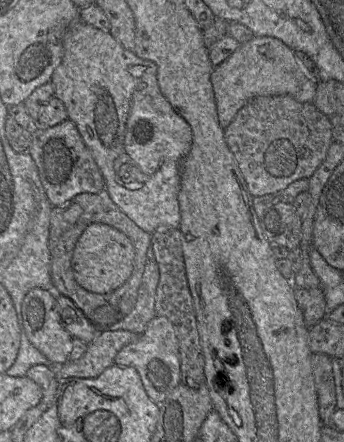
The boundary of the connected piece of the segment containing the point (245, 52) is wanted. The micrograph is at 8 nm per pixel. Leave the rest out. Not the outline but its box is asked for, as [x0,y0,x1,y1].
[210,36,318,129]

